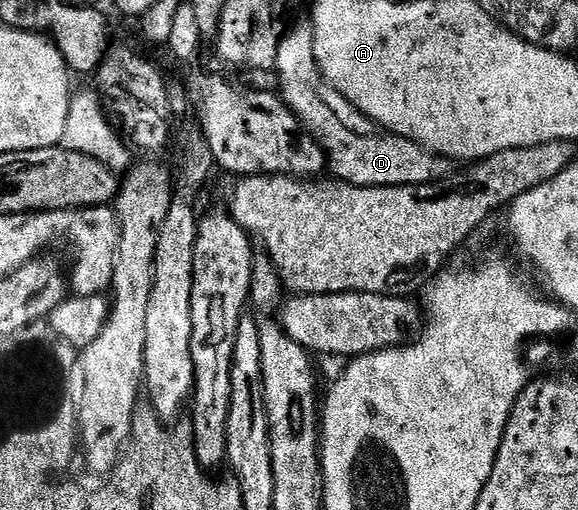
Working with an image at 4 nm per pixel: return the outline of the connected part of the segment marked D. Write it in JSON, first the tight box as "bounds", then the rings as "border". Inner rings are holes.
{"bounds":[274,23,452,188],"border":[[[309,23],[298,24],[283,35],[274,72],[278,76],[277,91],[283,102],[294,111],[294,117],[302,123],[310,137],[322,147],[329,171],[345,184],[365,188],[416,186],[431,184],[436,177],[451,175],[452,164],[446,157],[435,156],[403,136],[393,136],[356,110],[344,94],[323,80],[314,61],[314,33]]]}

